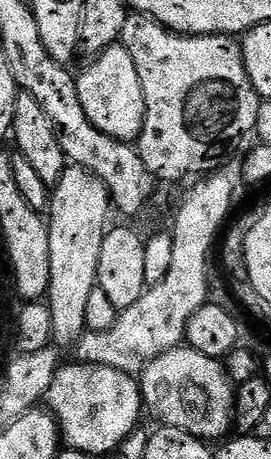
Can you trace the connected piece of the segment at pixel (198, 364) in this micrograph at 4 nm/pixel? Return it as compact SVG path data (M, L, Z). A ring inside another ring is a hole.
M187 346L172 348L145 364L138 383L143 407L147 411L149 408L161 425L198 436L205 442L229 435L228 428L230 432L234 424L236 397L221 361L206 358L206 354L198 354L198 350Z

